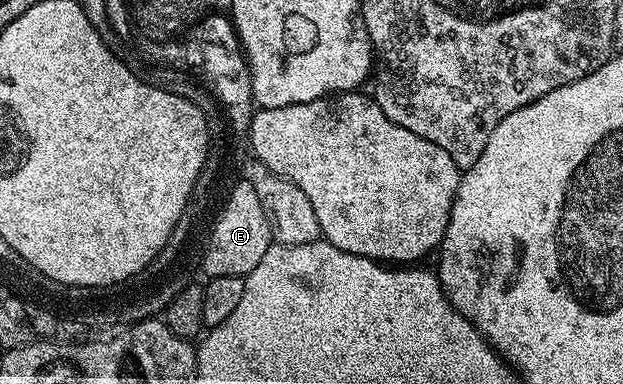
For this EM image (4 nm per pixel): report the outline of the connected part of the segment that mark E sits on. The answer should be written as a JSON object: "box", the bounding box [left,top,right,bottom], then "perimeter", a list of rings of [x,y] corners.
{"box":[200,179,272,278],"perimeter":[[[246,179],[241,188],[234,191],[230,198],[230,205],[218,224],[218,230],[212,240],[212,248],[208,250],[200,262],[201,269],[206,271],[205,276],[211,277],[240,277],[245,278],[264,259],[264,251],[272,244],[270,235],[270,221],[266,217],[264,207],[260,207],[260,198],[256,196],[256,187],[252,187]]]}

